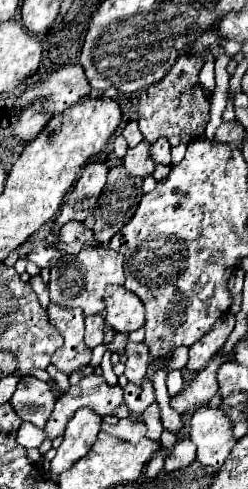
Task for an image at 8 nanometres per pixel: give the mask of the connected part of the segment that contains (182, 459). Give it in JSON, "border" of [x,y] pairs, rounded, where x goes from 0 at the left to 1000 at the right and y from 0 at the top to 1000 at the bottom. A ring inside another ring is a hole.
{"border":[[[742,894],[710,906],[694,926],[669,935],[661,963],[710,963],[710,959],[734,959],[750,951],[774,951],[782,943],[790,943],[790,914],[758,894]]]}

